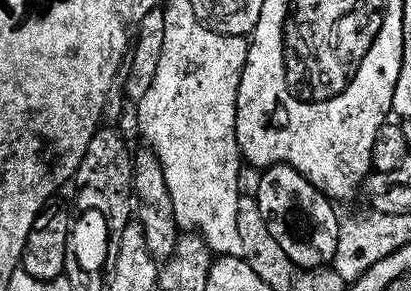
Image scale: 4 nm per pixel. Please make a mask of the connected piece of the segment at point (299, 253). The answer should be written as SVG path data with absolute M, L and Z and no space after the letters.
M286 163L264 168L255 198L259 213L263 213L263 221L269 223L275 241L279 241L283 253L291 257L294 268L324 268L332 264L341 232L341 223L333 208L336 206L319 189L315 189L303 173Z

